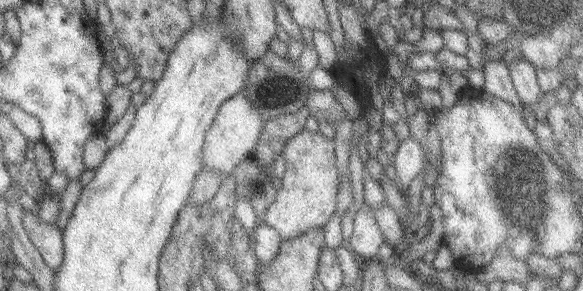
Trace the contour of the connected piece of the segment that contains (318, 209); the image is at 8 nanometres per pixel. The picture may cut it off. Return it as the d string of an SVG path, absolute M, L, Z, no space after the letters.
M302 129L287 141L281 157L284 159L281 186L259 223L275 230L281 240L289 240L326 224L336 206L339 174L335 165L333 139L322 136L317 130Z

